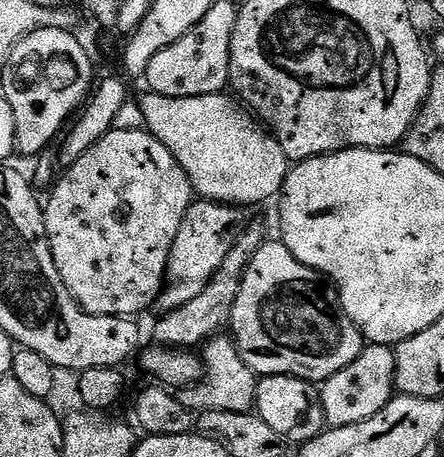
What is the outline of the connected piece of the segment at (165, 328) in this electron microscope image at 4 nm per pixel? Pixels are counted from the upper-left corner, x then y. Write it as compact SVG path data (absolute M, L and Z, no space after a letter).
M252 223L246 227L237 244L233 244L229 256L225 256L225 264L221 264L213 280L209 280L205 292L201 292L197 300L189 300L189 304L183 304L181 308L162 315L163 319L155 326L154 341L160 346L199 348L195 346L201 345L202 342L210 343L212 341L210 338L214 334L219 334L222 330L226 331L231 320L233 304L237 304L237 292L241 292L243 274L246 273L247 266L253 260L255 253L263 247L266 236L264 228L259 224Z

